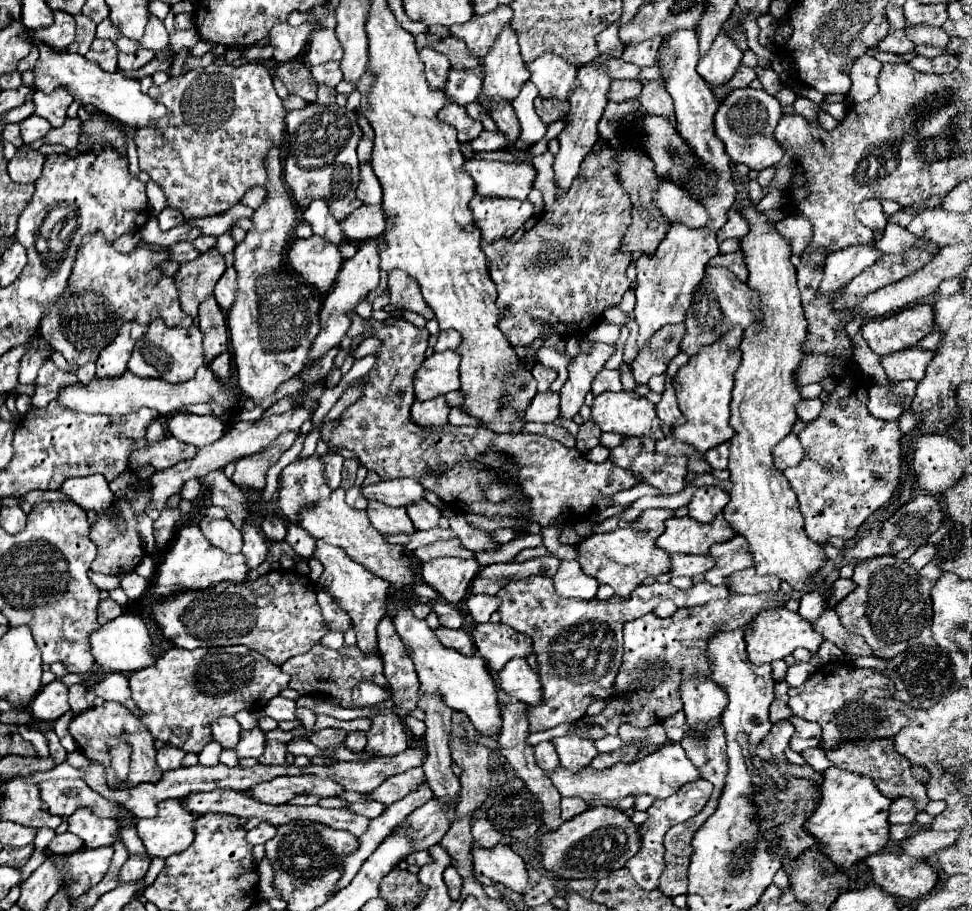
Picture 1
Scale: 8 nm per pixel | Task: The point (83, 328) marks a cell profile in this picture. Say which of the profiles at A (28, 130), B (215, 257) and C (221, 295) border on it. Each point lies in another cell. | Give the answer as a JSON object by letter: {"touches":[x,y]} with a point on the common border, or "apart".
{"A":"apart","B":{"touches":[179,298]},"C":"apart"}

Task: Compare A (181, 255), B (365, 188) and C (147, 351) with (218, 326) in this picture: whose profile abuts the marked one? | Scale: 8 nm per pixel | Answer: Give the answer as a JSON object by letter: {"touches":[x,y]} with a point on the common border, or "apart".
{"A":"apart","B":"apart","C":{"touches":[202,344]}}

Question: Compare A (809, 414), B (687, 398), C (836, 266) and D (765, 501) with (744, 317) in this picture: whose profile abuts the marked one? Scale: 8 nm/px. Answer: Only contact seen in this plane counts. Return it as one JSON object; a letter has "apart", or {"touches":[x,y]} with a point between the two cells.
{"A":"apart","B":{"touches":[717,338]},"C":"apart","D":{"touches":[758,302]}}

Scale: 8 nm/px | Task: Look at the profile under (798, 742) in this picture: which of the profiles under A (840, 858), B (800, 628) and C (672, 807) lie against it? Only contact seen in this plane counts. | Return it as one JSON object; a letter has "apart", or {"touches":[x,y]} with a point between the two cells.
{"A":"apart","B":"apart","C":"apart"}

